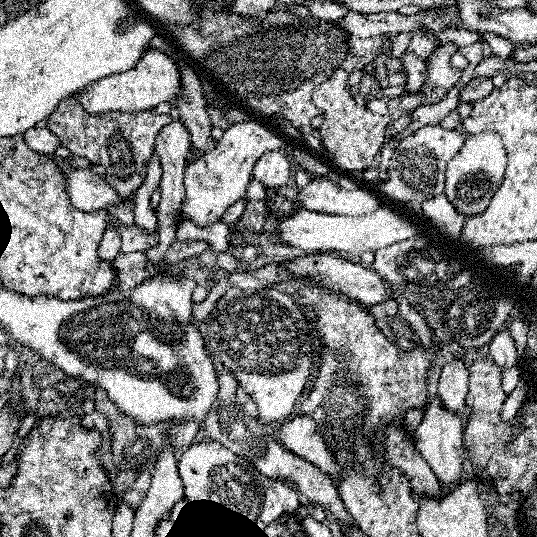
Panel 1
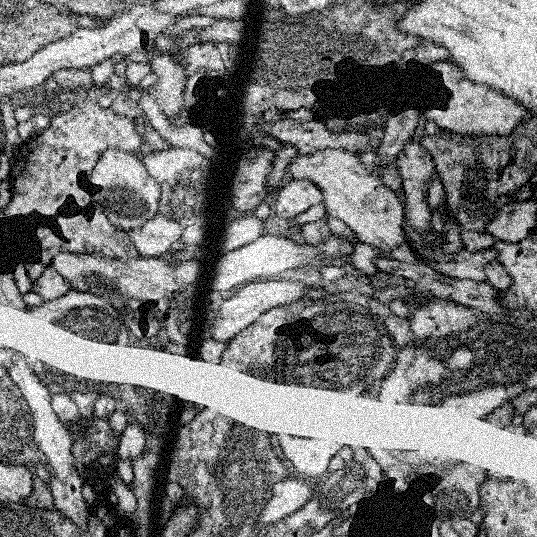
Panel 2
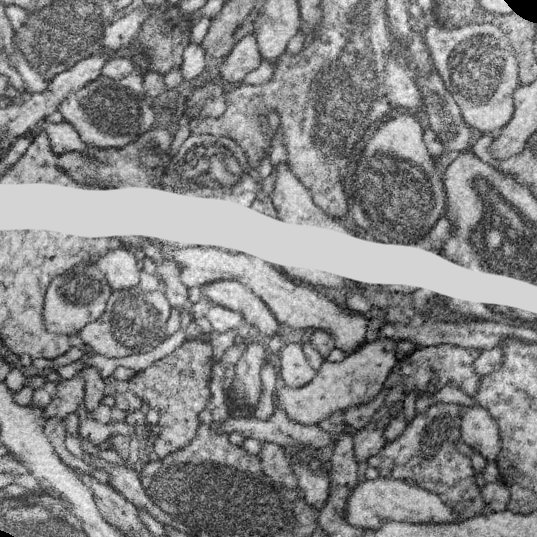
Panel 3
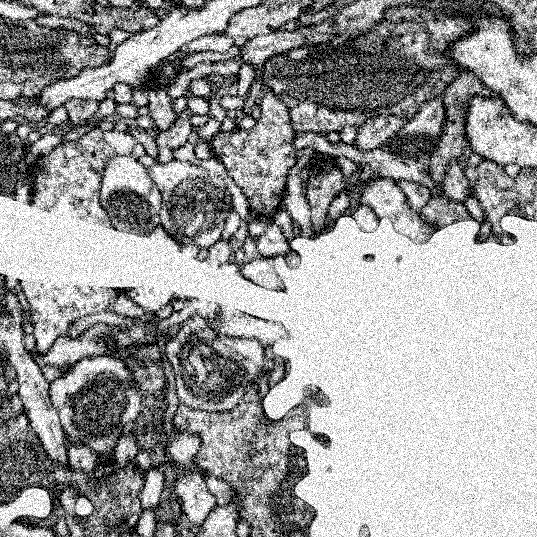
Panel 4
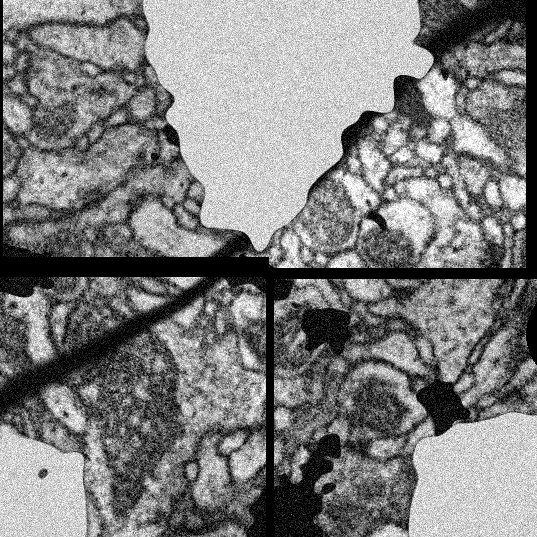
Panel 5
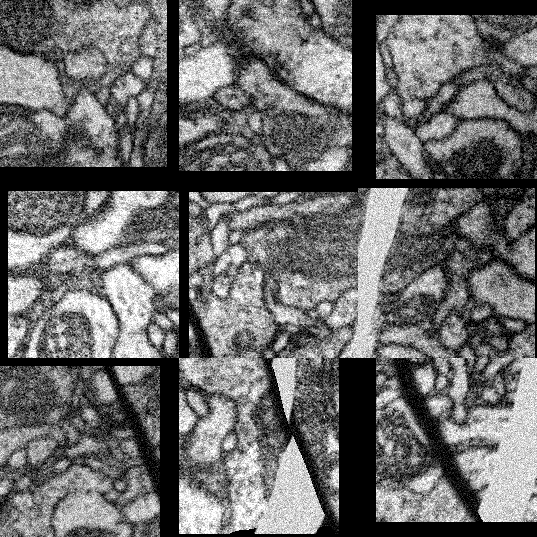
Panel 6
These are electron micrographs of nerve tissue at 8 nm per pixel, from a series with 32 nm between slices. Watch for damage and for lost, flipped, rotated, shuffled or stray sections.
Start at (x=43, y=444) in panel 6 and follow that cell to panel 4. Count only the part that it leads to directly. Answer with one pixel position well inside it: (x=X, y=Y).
(x=81, y=110)

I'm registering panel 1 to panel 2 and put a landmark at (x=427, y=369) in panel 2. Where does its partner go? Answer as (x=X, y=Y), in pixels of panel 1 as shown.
(x=174, y=354)

